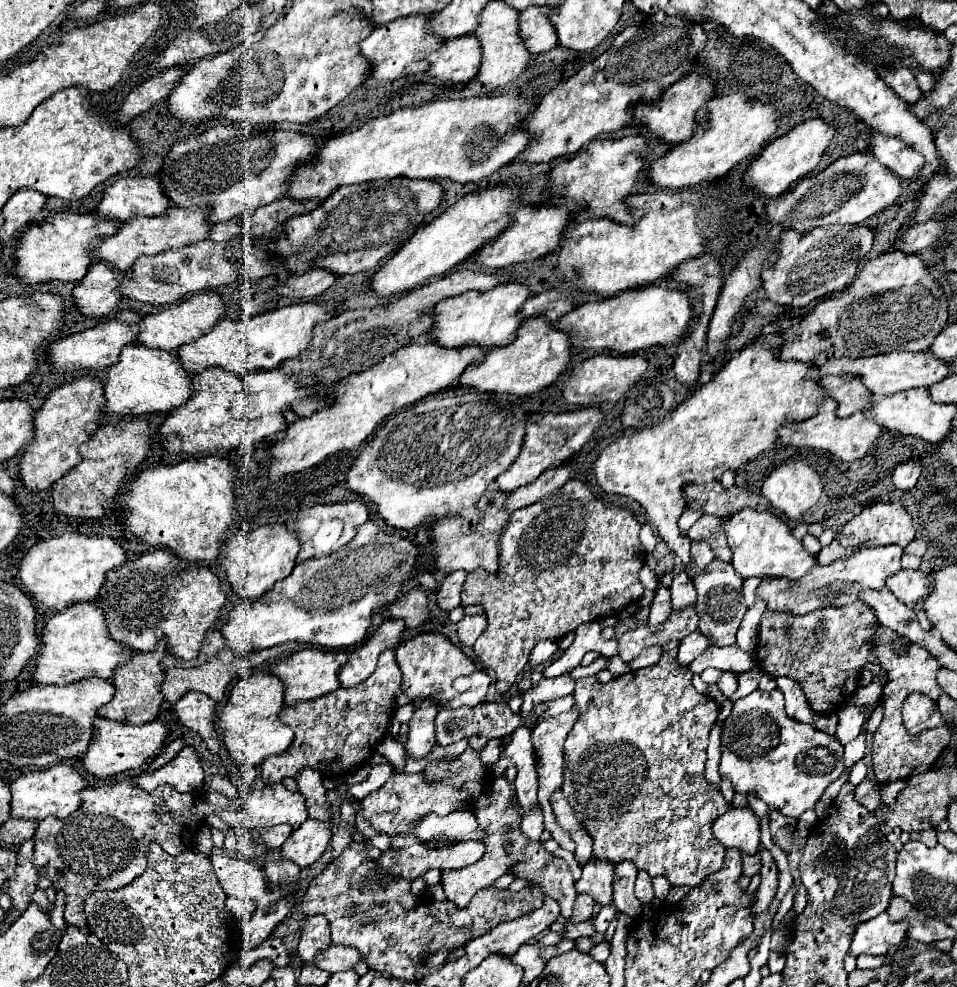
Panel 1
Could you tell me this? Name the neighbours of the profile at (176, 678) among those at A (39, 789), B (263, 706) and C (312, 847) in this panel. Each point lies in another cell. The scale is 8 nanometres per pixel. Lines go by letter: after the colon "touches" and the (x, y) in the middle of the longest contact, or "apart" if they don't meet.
A: apart
B: touches (226, 697)
C: apart

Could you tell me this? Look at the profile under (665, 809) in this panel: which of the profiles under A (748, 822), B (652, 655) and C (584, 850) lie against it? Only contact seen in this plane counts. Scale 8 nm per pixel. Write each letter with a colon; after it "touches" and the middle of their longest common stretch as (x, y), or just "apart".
A: touches (713, 832)
B: touches (650, 665)
C: touches (591, 839)

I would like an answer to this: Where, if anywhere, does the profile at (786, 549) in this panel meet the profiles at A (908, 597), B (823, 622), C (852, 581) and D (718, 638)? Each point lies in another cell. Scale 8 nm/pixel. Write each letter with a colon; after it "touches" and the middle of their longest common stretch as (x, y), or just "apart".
A: apart
B: apart
C: touches (788, 577)
D: touches (736, 571)

